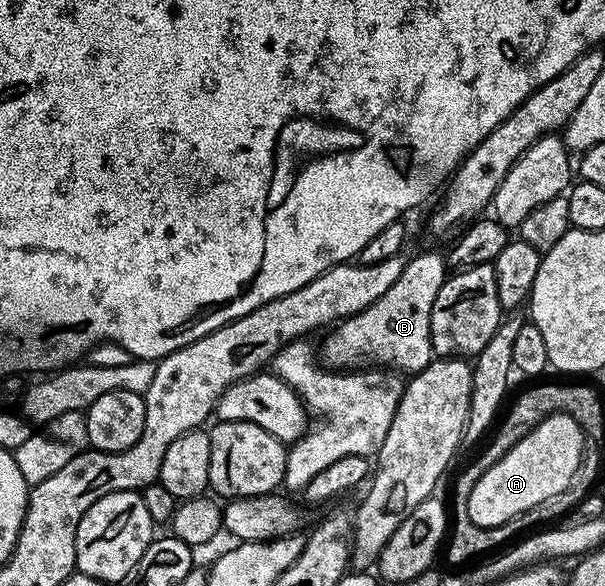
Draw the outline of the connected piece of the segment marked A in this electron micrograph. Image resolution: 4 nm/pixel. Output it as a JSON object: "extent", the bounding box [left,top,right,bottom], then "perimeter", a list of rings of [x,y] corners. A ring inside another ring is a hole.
{"extent":[468,412,586,528],"perimeter":[[[558,412],[539,422],[529,434],[518,440],[518,444],[514,444],[514,448],[510,448],[510,452],[506,452],[506,456],[502,456],[502,460],[498,460],[498,464],[494,464],[484,473],[478,484],[474,484],[474,492],[470,492],[468,501],[470,520],[474,520],[474,524],[482,528],[494,528],[519,519],[519,514],[524,514],[535,506],[543,507],[550,500],[550,496],[558,496],[558,492],[562,492],[562,488],[566,488],[566,484],[570,484],[570,480],[581,473],[580,461],[584,458],[584,442],[586,443],[584,431],[569,414]]]}

